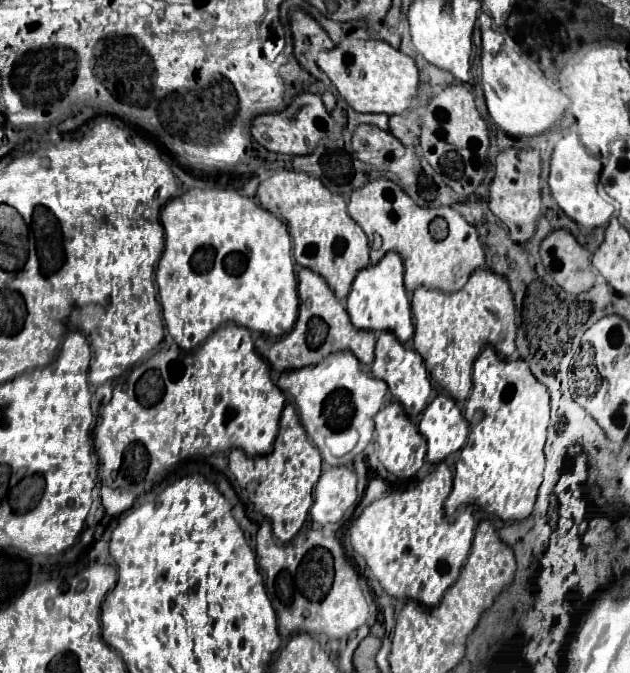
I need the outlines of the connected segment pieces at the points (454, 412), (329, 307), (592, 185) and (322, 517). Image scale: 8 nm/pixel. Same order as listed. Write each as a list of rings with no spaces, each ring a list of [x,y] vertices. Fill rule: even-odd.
[[[436,396],[420,420],[420,434],[428,442],[428,460],[440,464],[458,452],[466,442],[468,428],[456,402],[448,396]]]
[[[306,268],[300,270],[298,294],[300,294],[300,316],[292,332],[276,340],[270,340],[266,336],[256,338],[256,350],[270,364],[274,372],[306,368],[308,364],[318,364],[324,356],[330,356],[332,352],[342,352],[342,350],[352,352],[362,366],[368,366],[374,360],[374,342],[376,342],[374,334],[368,330],[354,328],[344,304],[340,304],[340,300],[328,288],[322,276]]]
[[[574,132],[564,134],[552,154],[552,162],[550,162],[550,190],[554,200],[558,202],[558,206],[564,210],[564,214],[568,218],[572,218],[578,226],[582,226],[584,230],[594,230],[598,226],[606,226],[614,206],[610,202],[606,202],[600,194],[598,194],[598,186],[596,186],[596,176],[600,174],[600,162],[598,158],[590,156],[586,152],[586,148],[582,146],[580,138]]]
[[[348,466],[328,468],[322,472],[316,484],[310,518],[320,526],[334,524],[346,514],[346,510],[350,510],[356,504],[356,500],[358,492],[354,470]]]

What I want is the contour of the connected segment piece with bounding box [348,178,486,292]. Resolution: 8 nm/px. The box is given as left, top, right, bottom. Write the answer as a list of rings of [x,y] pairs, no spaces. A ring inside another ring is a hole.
[[[370,180],[364,188],[352,192],[348,200],[348,214],[372,240],[374,236],[382,238],[380,250],[370,252],[372,264],[380,262],[386,252],[396,252],[406,268],[404,284],[412,292],[420,286],[434,288],[440,292],[458,292],[464,288],[472,272],[486,268],[484,248],[480,244],[478,232],[468,224],[462,214],[454,208],[420,208],[414,200],[390,180]],[[434,218],[444,218],[448,224],[448,236],[444,240],[434,240],[430,236],[430,222]]]

